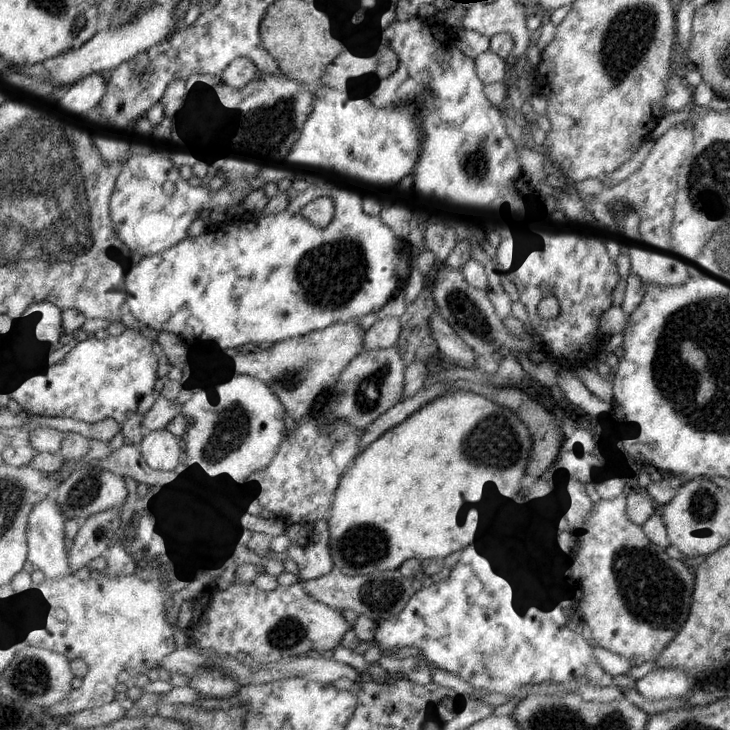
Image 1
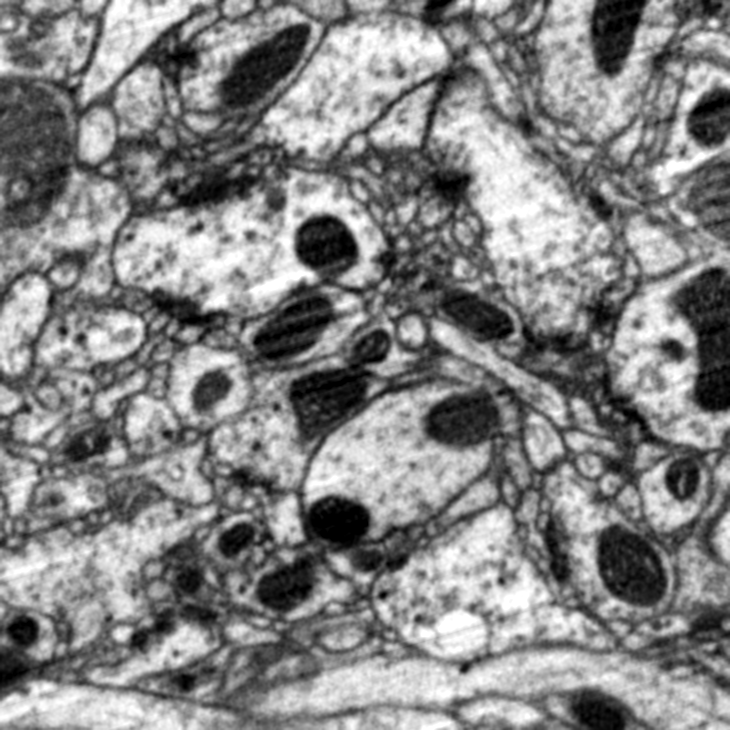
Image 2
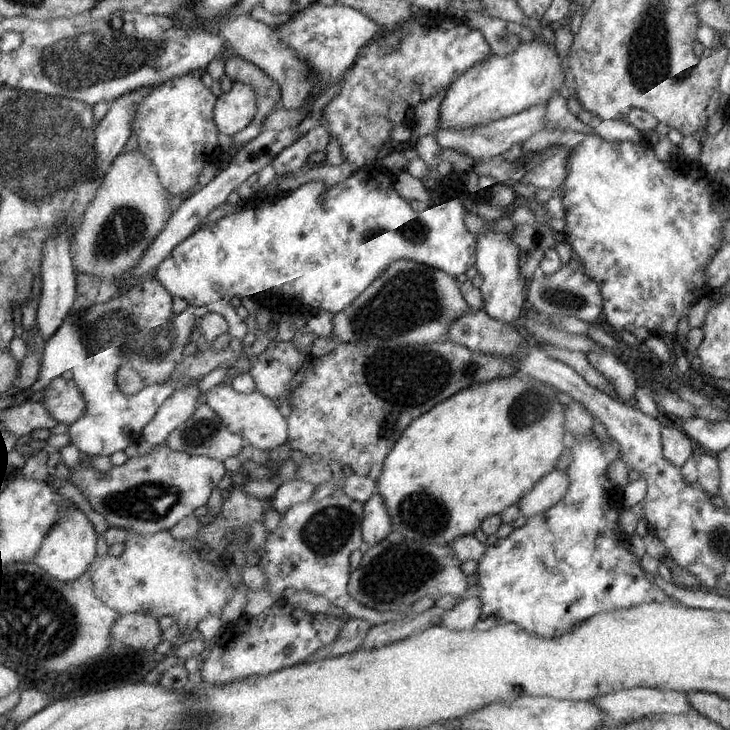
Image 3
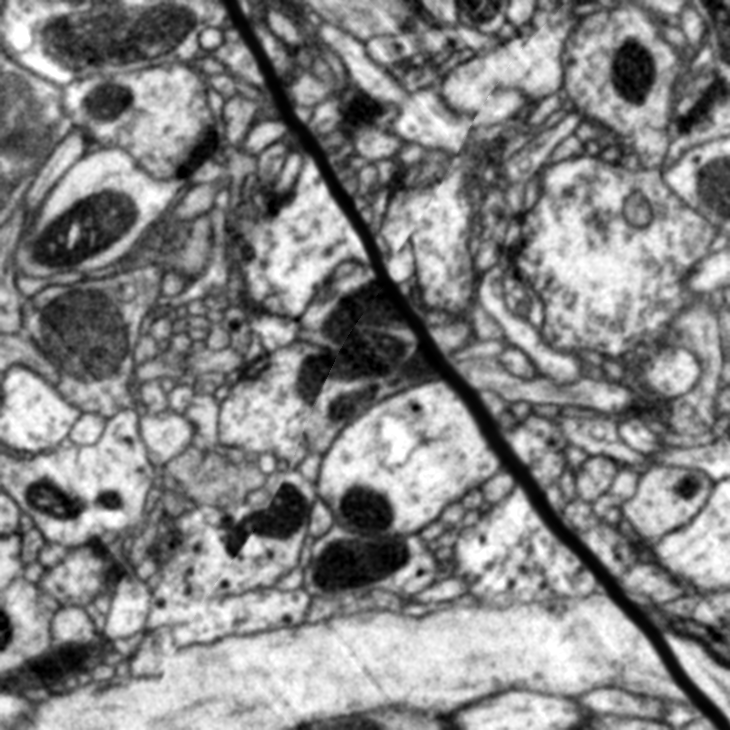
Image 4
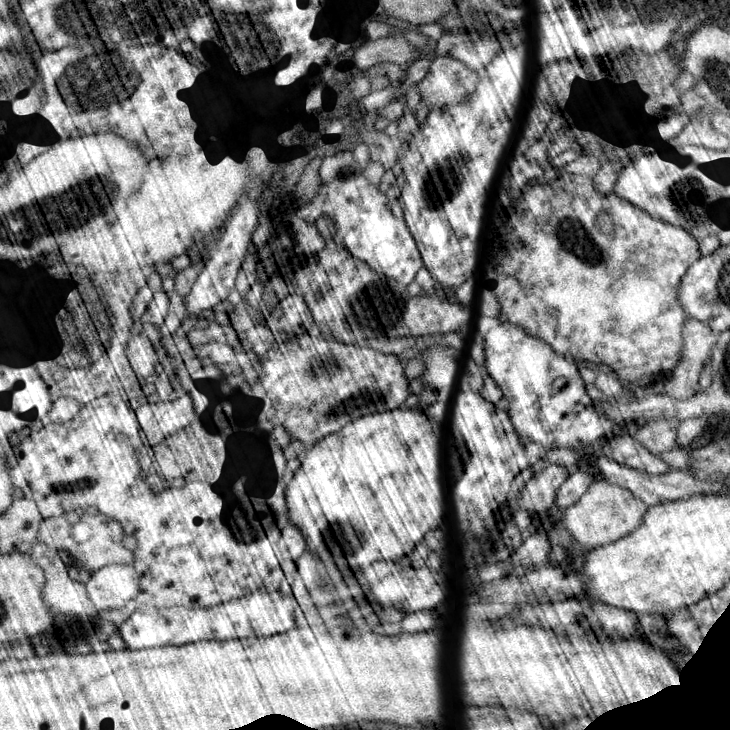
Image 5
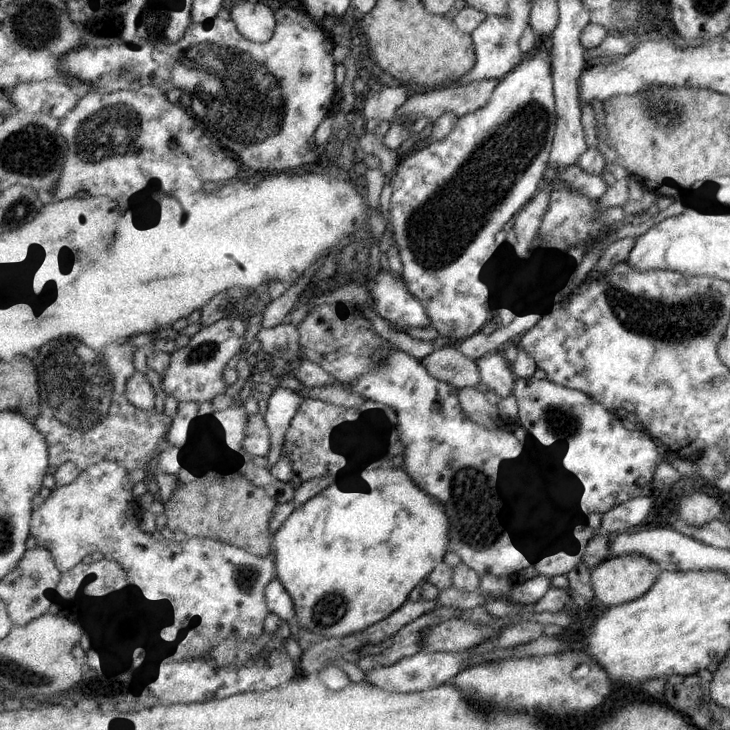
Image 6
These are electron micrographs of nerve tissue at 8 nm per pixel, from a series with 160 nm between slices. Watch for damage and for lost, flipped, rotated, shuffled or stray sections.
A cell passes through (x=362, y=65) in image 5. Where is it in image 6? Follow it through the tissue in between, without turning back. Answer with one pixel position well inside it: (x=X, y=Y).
(x=464, y=99)

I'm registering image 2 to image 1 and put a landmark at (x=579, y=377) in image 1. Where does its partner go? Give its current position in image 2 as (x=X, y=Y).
(x=564, y=351)

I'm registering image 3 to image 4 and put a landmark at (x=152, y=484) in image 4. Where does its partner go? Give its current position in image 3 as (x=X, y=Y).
(x=220, y=479)

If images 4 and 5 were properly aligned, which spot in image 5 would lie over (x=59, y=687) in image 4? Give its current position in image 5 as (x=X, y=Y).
(x=43, y=659)

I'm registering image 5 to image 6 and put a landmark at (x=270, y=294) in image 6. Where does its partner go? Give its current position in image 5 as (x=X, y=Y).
(x=268, y=240)

